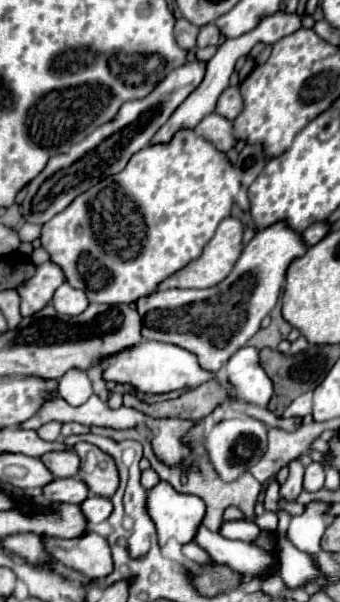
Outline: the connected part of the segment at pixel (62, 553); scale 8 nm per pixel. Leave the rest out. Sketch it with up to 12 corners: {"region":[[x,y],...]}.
{"region":[[94,531],[42,537],[54,559],[100,579],[112,573],[108,541]]}

